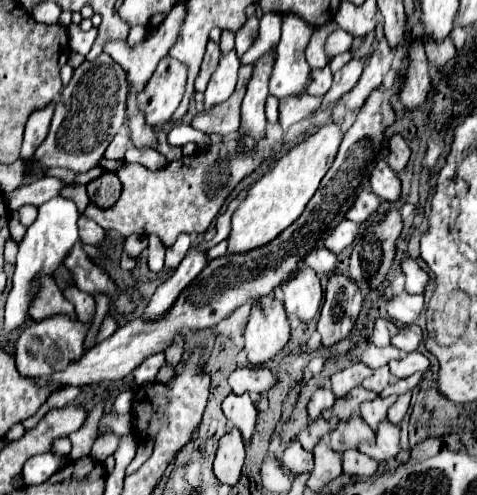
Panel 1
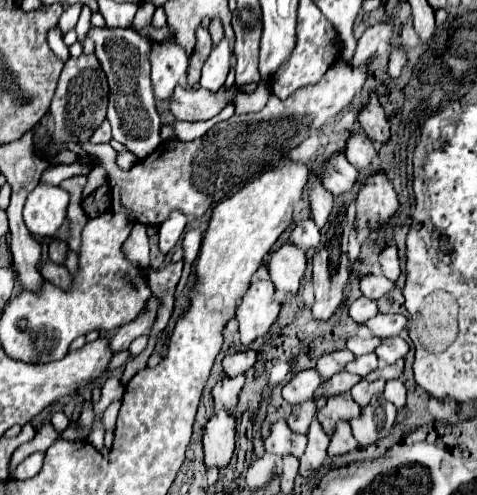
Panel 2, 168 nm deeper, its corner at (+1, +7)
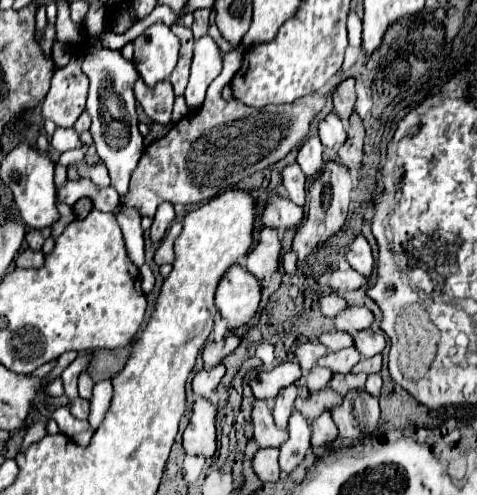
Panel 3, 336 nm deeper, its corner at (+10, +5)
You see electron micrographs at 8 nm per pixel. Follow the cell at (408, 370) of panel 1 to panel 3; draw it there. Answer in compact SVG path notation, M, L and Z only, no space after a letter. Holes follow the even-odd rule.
M363 329L359 333L353 335L353 343L357 347L357 351L363 357L373 357L377 353L381 353L385 349L385 337L381 333L373 333L371 329Z

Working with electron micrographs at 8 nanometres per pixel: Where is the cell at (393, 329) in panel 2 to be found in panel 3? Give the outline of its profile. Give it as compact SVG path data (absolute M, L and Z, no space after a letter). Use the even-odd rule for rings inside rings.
M347 305L335 319L333 319L335 327L339 331L347 331L347 333L357 333L357 329L369 329L373 323L373 313L367 307L359 307L359 305Z

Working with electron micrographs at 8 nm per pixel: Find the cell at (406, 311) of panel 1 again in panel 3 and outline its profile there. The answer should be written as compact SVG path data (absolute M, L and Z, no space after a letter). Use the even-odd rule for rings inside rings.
M333 269L329 275L329 287L335 291L355 291L361 285L367 283L365 277L361 277L357 271L353 269Z

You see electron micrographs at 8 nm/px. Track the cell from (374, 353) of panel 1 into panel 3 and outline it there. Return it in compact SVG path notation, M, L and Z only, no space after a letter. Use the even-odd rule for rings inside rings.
M331 331L331 333L321 333L319 341L329 349L329 351L337 351L337 349L345 349L349 345L353 345L353 339L349 333L343 331Z

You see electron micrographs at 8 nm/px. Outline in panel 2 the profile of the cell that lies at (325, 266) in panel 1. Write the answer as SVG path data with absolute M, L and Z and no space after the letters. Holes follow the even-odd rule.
M312 219L298 221L292 235L290 235L290 241L296 247L302 247L304 251L318 249L320 247L320 231L318 231L318 227L316 227L316 223Z

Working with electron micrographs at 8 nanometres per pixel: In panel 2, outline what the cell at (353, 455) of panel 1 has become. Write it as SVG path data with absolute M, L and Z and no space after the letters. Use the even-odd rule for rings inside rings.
M346 421L338 423L332 439L330 439L330 447L328 447L328 455L330 457L336 457L336 455L346 455L354 449L358 449L360 445L356 443L352 431L350 431L350 425Z

